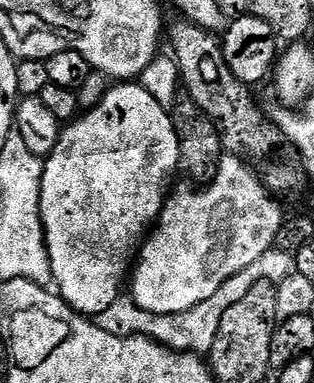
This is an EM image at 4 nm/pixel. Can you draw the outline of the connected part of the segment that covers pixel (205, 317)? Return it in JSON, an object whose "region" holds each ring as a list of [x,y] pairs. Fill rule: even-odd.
{"region":[[[272,247],[267,254],[263,254],[263,258],[259,258],[259,262],[251,262],[247,270],[239,270],[239,274],[235,274],[235,278],[228,280],[218,292],[211,294],[207,302],[199,302],[199,306],[191,310],[179,314],[153,315],[138,308],[132,297],[122,296],[105,311],[104,317],[108,320],[114,317],[107,324],[112,331],[118,334],[148,336],[165,347],[173,349],[174,352],[208,354],[212,350],[216,334],[219,333],[219,324],[223,319],[223,314],[235,305],[235,302],[242,301],[259,282],[270,280],[273,285],[279,285],[287,277],[294,275],[296,270],[297,262],[293,254],[284,253],[283,250]]]}

